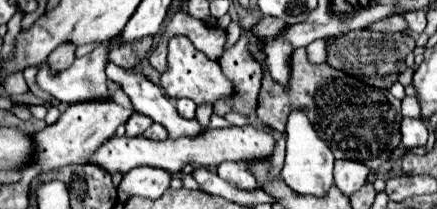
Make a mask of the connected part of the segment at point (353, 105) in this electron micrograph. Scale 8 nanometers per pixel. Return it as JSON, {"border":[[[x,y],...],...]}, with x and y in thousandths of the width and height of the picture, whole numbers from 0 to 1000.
{"border":[[[698,230],[670,249],[661,421],[643,421],[625,392],[606,325],[588,555],[602,593],[652,632],[657,555],[680,517],[703,536],[712,593],[725,612],[725,641],[748,679],[767,756],[826,775],[849,813],[863,813],[876,775],[886,775],[918,679],[918,488],[899,469],[890,431],[854,421],[780,335],[757,325],[753,306],[712,306]]]}

